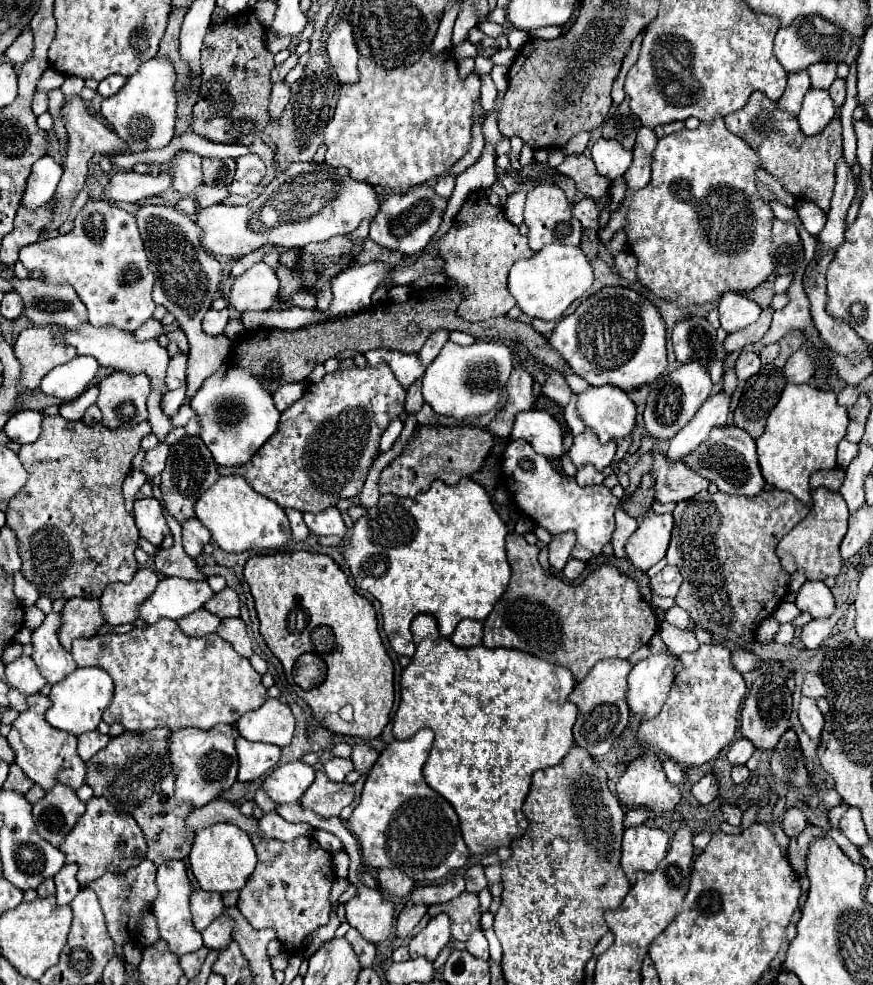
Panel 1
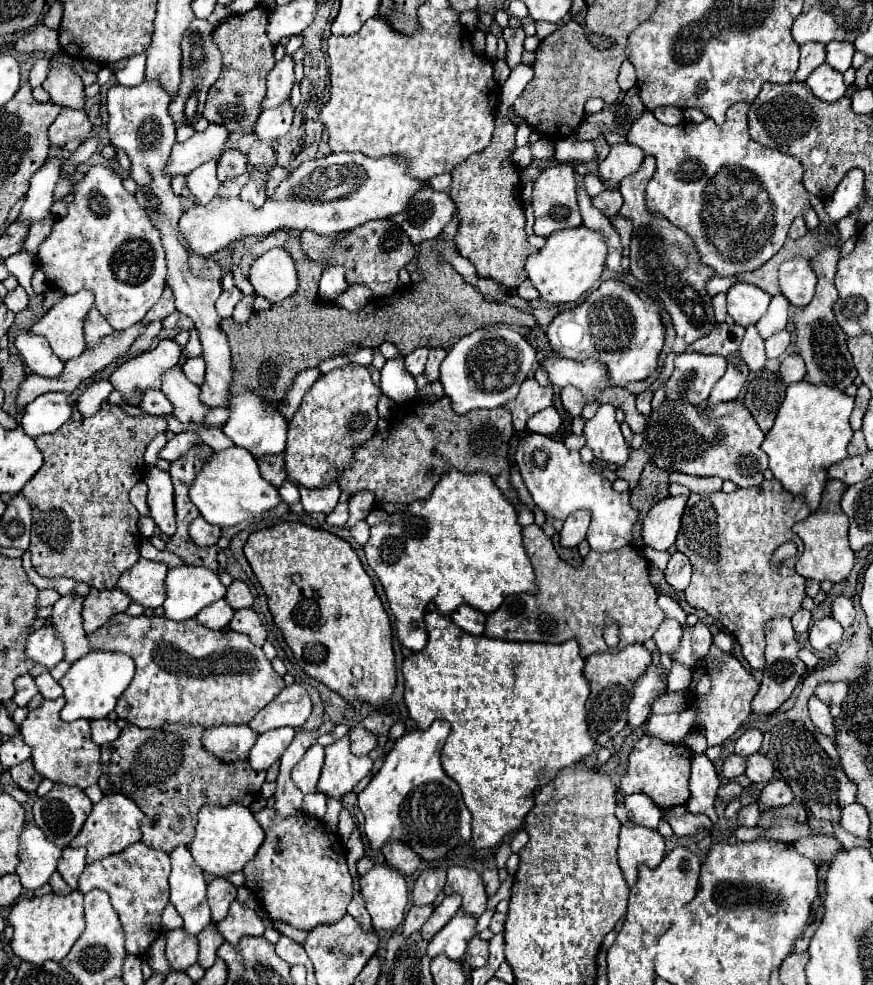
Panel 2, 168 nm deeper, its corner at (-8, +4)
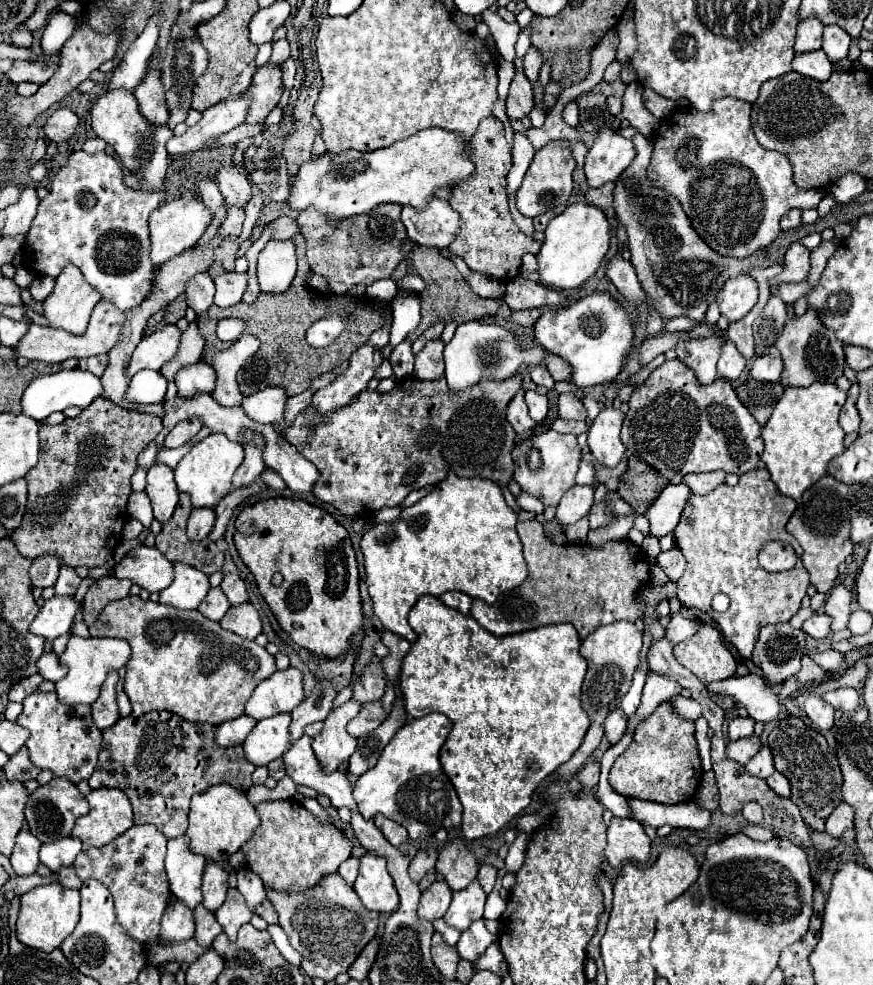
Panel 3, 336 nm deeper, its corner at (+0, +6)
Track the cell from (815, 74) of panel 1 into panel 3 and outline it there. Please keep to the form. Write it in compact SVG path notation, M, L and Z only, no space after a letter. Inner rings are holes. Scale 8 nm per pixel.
M827 26L823 32L823 52L829 56L829 60L837 66L849 50L851 36L839 28L839 26Z

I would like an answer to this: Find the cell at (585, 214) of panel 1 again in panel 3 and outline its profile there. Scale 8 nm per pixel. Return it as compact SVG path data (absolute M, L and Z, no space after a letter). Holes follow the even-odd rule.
M605 184L603 188L597 188L597 190L587 190L585 192L585 200L597 208L601 208L605 212L607 218L613 218L615 216L615 210L613 210L613 188L615 184Z

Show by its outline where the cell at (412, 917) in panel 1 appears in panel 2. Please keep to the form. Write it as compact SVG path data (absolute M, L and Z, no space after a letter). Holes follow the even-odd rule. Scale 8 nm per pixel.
M425 868L415 880L413 904L435 902L437 894L443 890L443 886L445 886L445 870L441 870L441 868Z

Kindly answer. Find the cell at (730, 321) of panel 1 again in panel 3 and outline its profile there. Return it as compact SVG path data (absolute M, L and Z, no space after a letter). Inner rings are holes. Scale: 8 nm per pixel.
M737 276L725 282L717 296L717 304L721 314L727 316L729 322L737 322L753 310L753 306L757 304L757 296L757 282L749 276Z

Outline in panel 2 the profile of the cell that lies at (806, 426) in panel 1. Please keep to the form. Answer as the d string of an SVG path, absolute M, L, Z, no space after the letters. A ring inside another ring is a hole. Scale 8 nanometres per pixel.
M805 380L789 384L775 424L761 444L761 448L769 454L769 470L773 476L789 494L803 498L813 512L819 506L829 466L847 458L847 444L853 436L849 426L851 412L853 398L837 388L815 386Z

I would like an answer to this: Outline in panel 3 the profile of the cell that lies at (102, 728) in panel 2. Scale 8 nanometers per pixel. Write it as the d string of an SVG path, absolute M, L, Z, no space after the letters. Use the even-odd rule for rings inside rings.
M109 672L103 684L103 696L99 696L99 700L91 706L91 716L99 730L111 728L119 720L117 702L115 702L115 684L117 684L117 672Z

